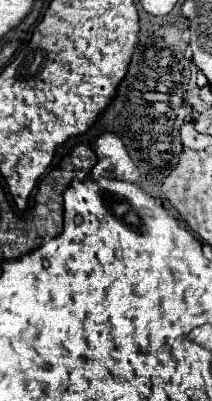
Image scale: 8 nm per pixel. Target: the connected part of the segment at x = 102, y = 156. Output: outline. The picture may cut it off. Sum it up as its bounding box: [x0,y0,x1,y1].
[90,132,140,182]

